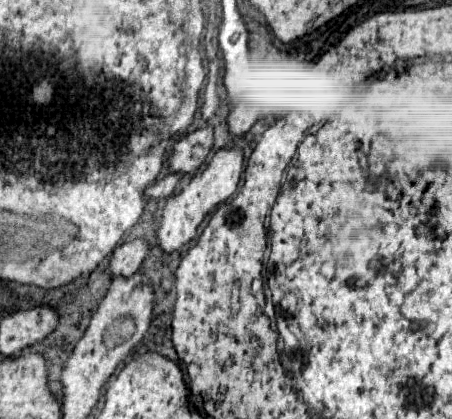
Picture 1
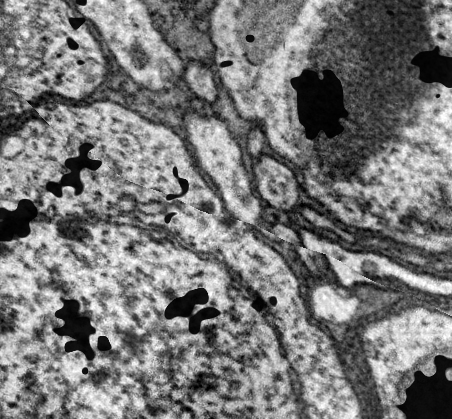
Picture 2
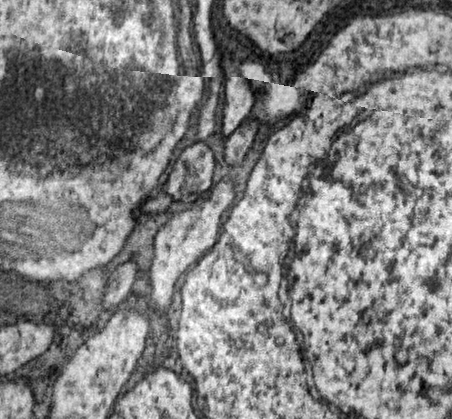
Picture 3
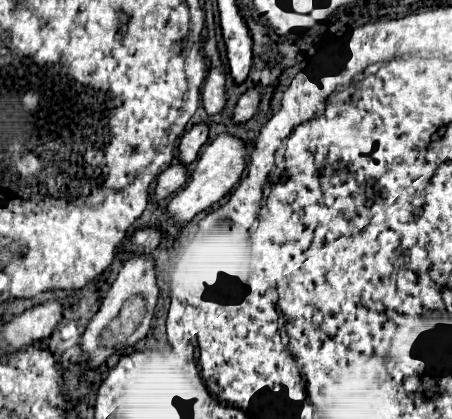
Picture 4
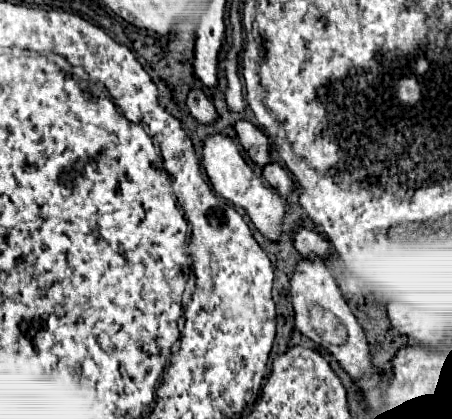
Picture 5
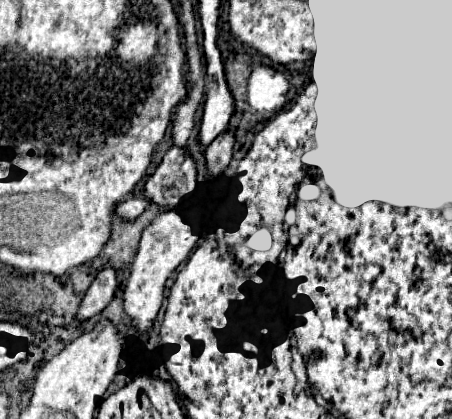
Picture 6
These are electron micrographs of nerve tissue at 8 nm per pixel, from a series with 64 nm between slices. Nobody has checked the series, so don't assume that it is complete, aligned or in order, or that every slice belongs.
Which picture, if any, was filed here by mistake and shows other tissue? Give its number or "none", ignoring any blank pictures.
none

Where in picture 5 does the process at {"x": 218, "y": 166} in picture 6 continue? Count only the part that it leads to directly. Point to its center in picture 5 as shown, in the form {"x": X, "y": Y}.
{"x": 201, "y": 108}

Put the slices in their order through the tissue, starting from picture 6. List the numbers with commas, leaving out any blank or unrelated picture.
6, 3, 2, 1, 5, 4

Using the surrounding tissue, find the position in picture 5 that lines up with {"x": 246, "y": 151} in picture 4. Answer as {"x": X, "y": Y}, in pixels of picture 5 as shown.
{"x": 193, "y": 141}

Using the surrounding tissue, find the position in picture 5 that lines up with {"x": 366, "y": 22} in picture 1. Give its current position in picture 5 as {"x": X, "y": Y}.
{"x": 85, "y": 22}

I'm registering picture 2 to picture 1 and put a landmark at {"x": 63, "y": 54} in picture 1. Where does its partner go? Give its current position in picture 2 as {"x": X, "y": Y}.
{"x": 419, "y": 109}

